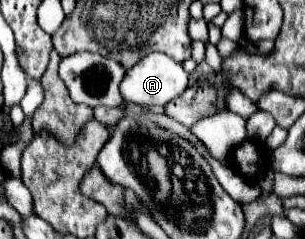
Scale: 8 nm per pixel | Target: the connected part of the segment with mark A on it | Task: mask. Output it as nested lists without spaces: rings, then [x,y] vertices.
[[[152,52],[140,60],[134,68],[130,68],[120,84],[120,92],[124,100],[140,104],[140,106],[166,106],[174,98],[178,98],[188,88],[188,74],[184,72],[182,64],[176,64],[170,56],[162,52]]]

